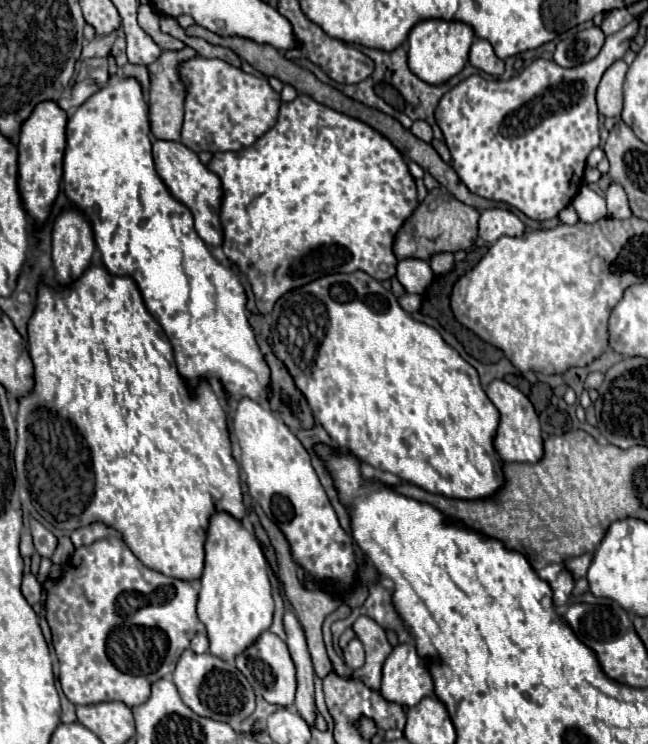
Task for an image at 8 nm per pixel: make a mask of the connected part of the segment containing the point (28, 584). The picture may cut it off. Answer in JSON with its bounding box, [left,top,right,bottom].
[22,574,42,606]

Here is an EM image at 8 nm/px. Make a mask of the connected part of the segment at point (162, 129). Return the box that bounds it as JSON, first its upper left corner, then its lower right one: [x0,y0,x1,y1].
[148,48,196,140]

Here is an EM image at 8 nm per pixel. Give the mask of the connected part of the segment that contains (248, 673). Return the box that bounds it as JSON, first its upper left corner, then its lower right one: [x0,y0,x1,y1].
[236,630,296,708]

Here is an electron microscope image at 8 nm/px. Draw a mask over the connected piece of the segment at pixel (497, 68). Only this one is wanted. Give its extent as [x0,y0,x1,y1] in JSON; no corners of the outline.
[470,38,504,76]

